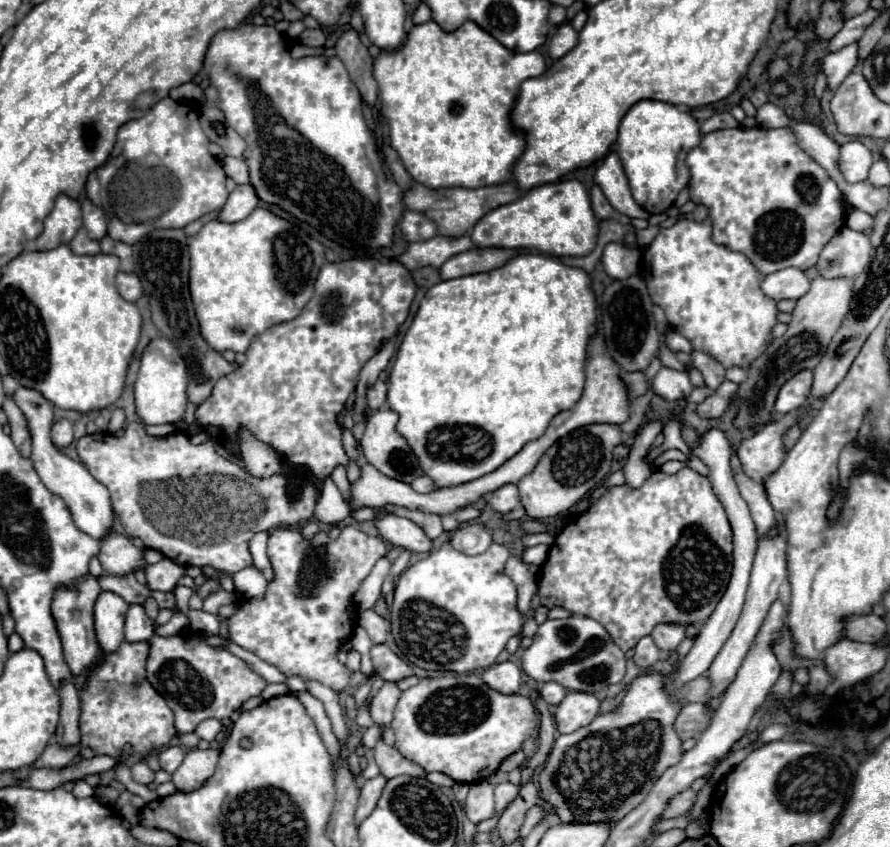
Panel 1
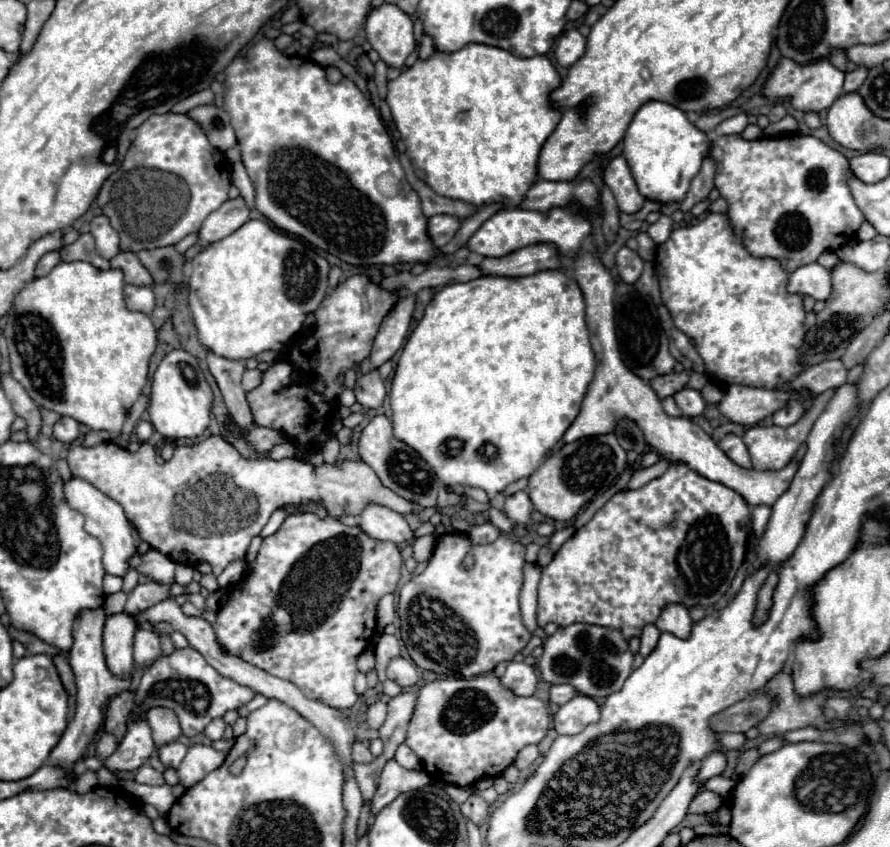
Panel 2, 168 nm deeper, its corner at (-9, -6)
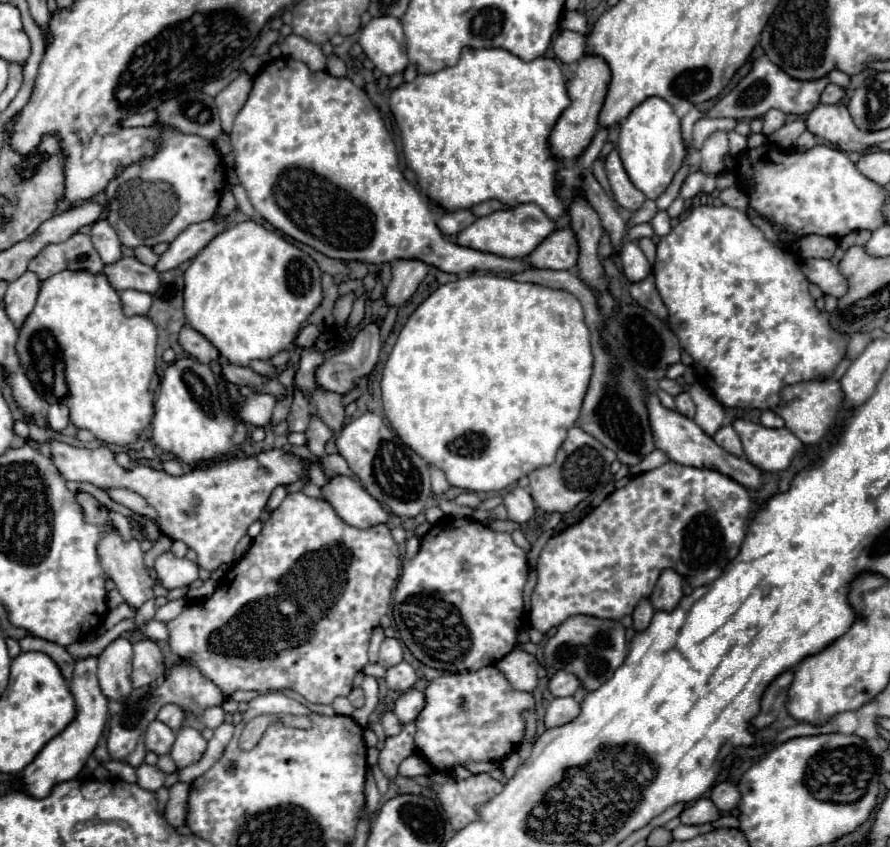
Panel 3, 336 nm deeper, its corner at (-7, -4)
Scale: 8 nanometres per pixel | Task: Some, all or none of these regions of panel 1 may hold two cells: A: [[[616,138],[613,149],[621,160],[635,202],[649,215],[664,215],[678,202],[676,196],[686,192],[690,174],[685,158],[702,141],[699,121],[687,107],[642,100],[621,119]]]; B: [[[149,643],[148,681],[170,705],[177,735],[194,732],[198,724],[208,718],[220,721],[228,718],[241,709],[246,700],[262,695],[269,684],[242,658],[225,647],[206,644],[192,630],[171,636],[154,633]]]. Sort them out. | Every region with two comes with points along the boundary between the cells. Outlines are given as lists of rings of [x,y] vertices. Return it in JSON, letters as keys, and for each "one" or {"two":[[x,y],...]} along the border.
{"A":"one","B":"one"}

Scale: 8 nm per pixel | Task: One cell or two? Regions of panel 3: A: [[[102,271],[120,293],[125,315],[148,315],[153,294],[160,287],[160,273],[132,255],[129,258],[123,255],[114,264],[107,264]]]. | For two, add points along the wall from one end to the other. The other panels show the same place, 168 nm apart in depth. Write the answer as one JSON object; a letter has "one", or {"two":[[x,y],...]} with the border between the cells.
{"A":{"two":[[119,292],[123,289],[132,288],[152,295]]}}

